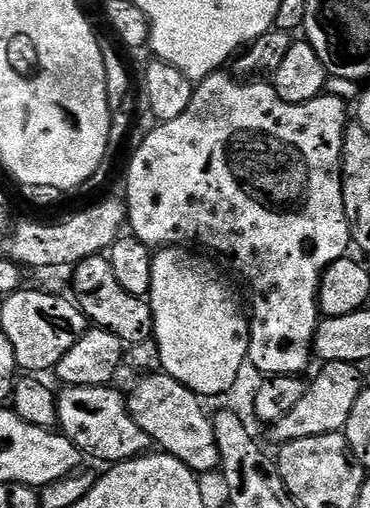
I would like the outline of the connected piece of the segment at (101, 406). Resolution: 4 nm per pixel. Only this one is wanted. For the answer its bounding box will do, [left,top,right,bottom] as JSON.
[57,386,152,464]

